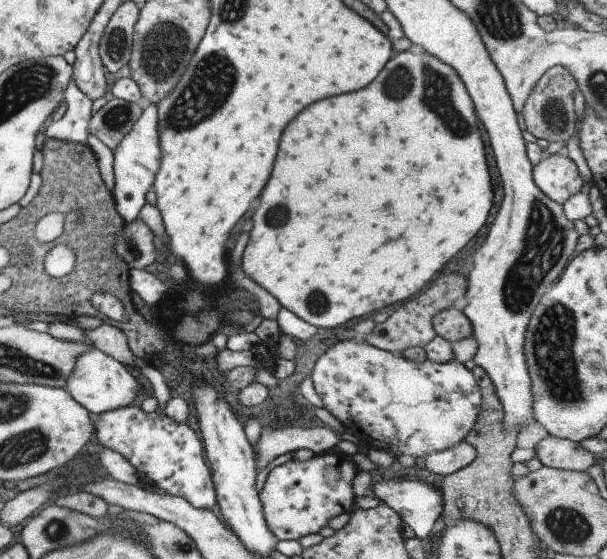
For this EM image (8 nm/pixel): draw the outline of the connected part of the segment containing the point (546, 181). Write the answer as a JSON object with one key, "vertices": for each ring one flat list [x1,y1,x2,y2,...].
{"vertices":[[563,152,541,158,536,165,531,166,532,180,538,190,542,191,550,200,562,205,569,196,578,192,582,186,582,180,578,176,576,166]]}

